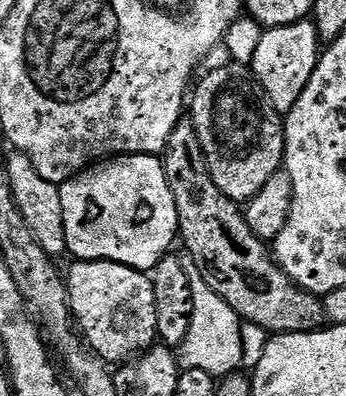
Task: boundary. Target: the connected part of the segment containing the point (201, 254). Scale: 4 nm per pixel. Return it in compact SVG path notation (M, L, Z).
M182 121L175 125L171 137L167 141L163 152L163 162L167 181L171 185L171 197L175 197L175 209L177 210L177 229L180 242L185 242L189 250L188 258L201 271L201 279L246 324L254 323L257 327L269 331L273 335L286 335L287 333L303 333L304 331L316 331L327 323L325 304L318 296L310 291L304 291L297 286L282 267L278 267L274 256L267 248L266 240L255 237L247 225L242 208L215 185L215 181L209 172L209 166L205 160L203 149L199 145L199 137L195 133L192 122Z

